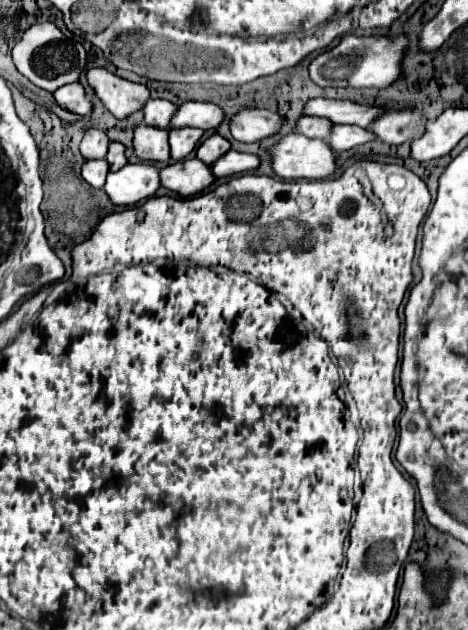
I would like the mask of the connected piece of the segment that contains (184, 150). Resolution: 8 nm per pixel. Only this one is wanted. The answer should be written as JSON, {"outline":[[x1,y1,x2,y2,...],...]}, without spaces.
{"outline":[[181,127,181,129,171,129,169,131,169,145,171,145,171,159,181,161,185,159,199,143,203,137,203,129,195,127]]}

